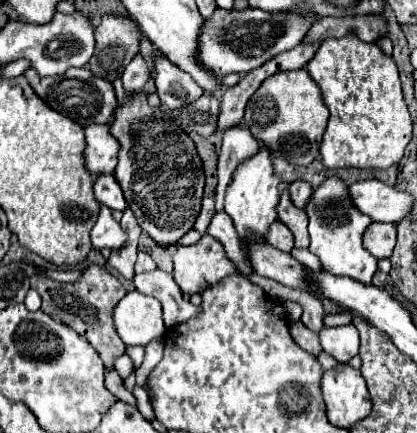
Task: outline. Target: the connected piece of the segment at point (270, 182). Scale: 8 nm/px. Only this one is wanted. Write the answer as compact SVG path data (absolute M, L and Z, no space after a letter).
M260 147L260 151L248 159L244 159L244 163L240 163L240 169L236 169L236 173L232 175L232 183L228 185L226 191L226 213L232 217L238 235L242 239L242 249L246 251L246 231L258 231L262 235L268 233L270 223L276 221L276 205L280 201L280 193L282 193L282 179L276 175L276 171L272 171L272 159L270 159L270 151L268 147Z

